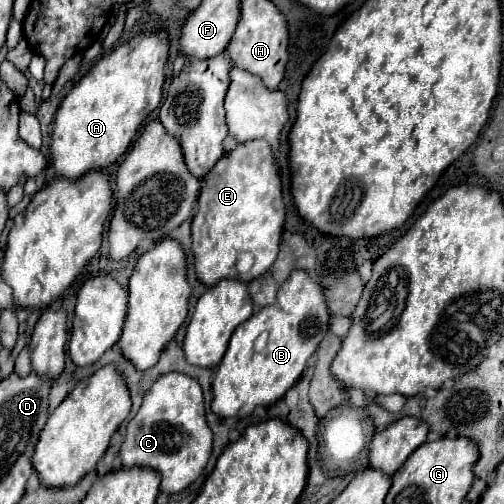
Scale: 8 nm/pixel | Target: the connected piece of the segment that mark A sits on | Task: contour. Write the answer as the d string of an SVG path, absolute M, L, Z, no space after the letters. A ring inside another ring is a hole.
M164 32L160 34L138 34L126 44L118 46L112 54L98 60L86 76L64 96L52 128L52 144L50 144L50 162L58 176L70 178L76 182L90 170L102 170L114 164L134 142L142 122L146 116L158 108L162 100L162 86L166 80L164 66L168 60L168 38Z

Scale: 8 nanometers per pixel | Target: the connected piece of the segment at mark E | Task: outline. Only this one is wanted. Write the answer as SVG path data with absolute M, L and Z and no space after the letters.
M264 140L238 144L230 154L222 156L206 176L206 186L198 198L198 212L192 220L192 254L194 272L206 286L214 286L224 278L238 278L250 282L264 274L278 254L286 208L280 190L280 176L274 166L272 148Z

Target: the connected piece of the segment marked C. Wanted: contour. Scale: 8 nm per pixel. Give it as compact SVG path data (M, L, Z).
M180 372L160 376L144 394L138 414L128 422L126 440L120 448L122 468L146 466L160 474L160 492L170 496L190 486L204 470L212 452L212 430L204 418L200 384Z

